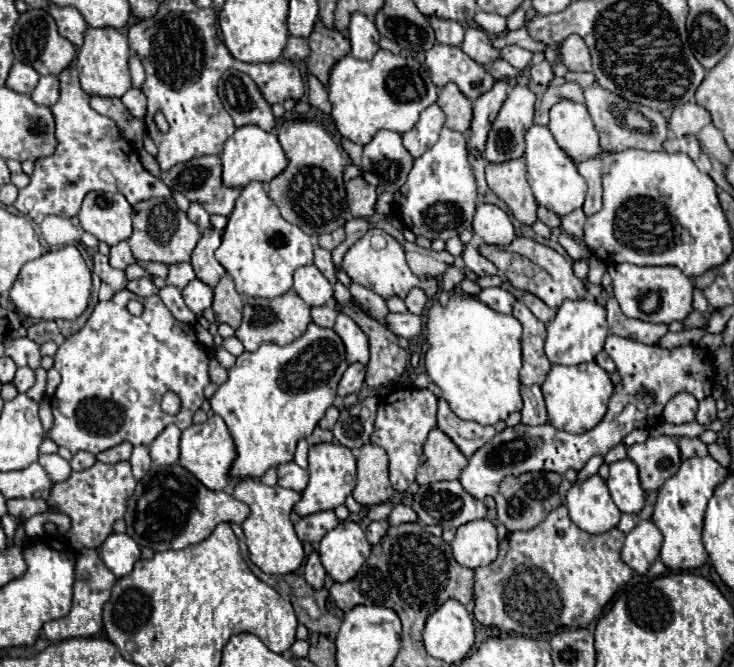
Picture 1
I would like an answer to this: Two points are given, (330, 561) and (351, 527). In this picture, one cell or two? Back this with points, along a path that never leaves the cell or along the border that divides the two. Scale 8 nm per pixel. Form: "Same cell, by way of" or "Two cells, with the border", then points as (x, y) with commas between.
Same cell, by way of (339, 542)

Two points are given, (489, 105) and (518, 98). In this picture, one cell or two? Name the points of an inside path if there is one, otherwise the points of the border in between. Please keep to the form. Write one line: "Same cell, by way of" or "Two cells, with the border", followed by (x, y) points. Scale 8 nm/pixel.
Two cells, with the border (483, 157), (488, 132), (490, 132), (492, 122), (496, 119), (504, 100), (507, 98), (510, 86)

